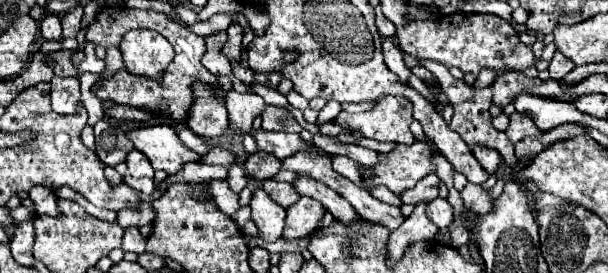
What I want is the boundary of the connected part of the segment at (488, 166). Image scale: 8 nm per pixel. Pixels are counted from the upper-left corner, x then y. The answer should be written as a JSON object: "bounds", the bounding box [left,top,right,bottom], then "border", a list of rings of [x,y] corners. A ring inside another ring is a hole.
{"bounds":[471,144,501,174],"border":[[[475,144],[471,150],[473,150],[473,156],[479,160],[479,164],[481,164],[487,172],[495,174],[495,170],[499,168],[499,162],[501,162],[499,152],[495,152],[493,148],[481,146],[481,144]]]}

